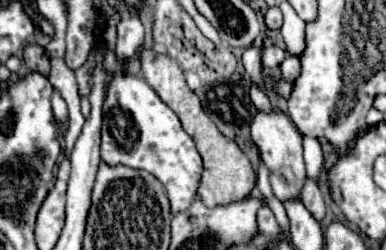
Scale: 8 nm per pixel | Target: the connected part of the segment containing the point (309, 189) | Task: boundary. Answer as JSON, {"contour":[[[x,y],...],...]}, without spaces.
{"contour":[[[306,176],[306,182],[302,186],[302,202],[314,214],[314,218],[322,220],[322,216],[324,216],[324,200],[322,200],[318,182],[308,178],[308,176]]]}

